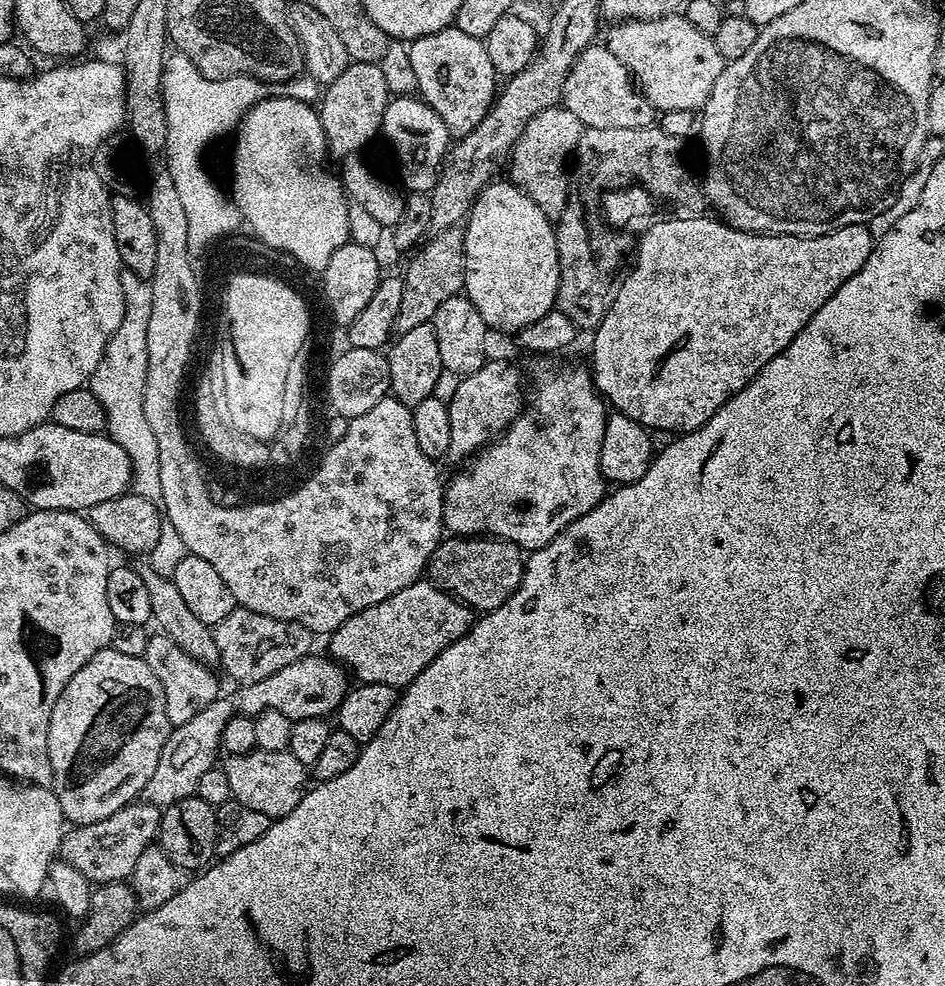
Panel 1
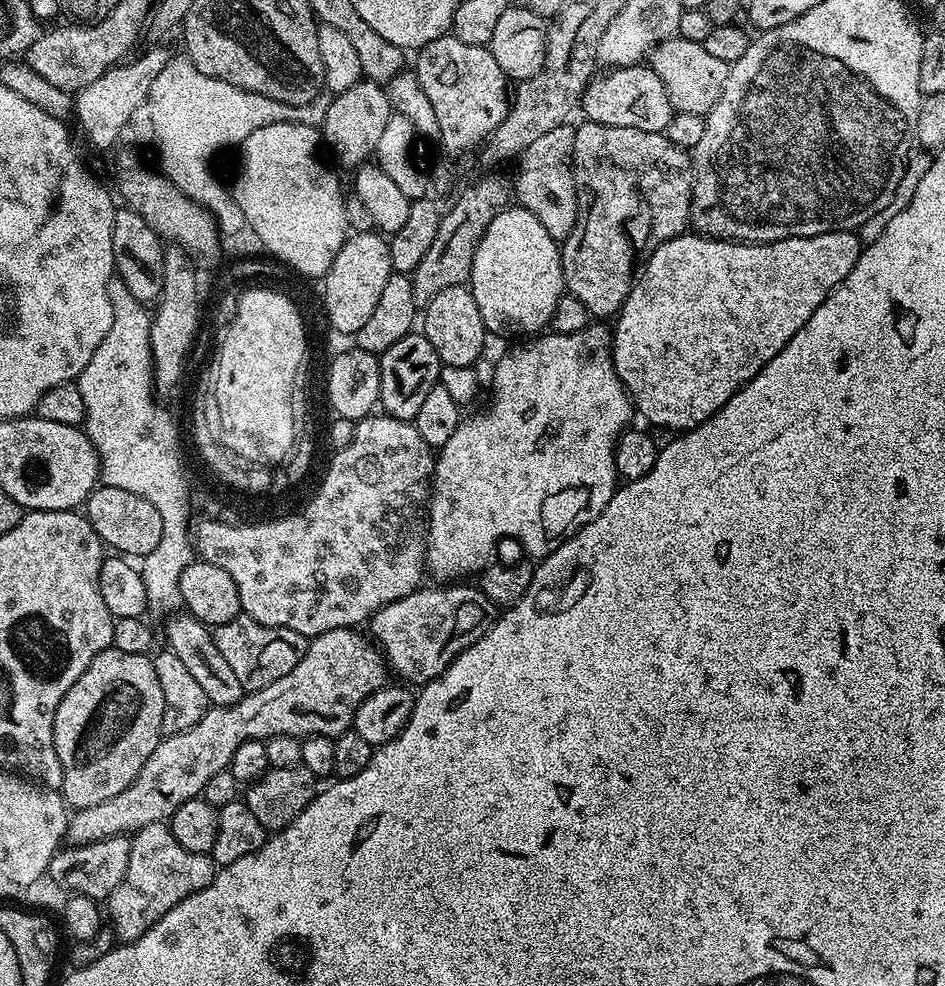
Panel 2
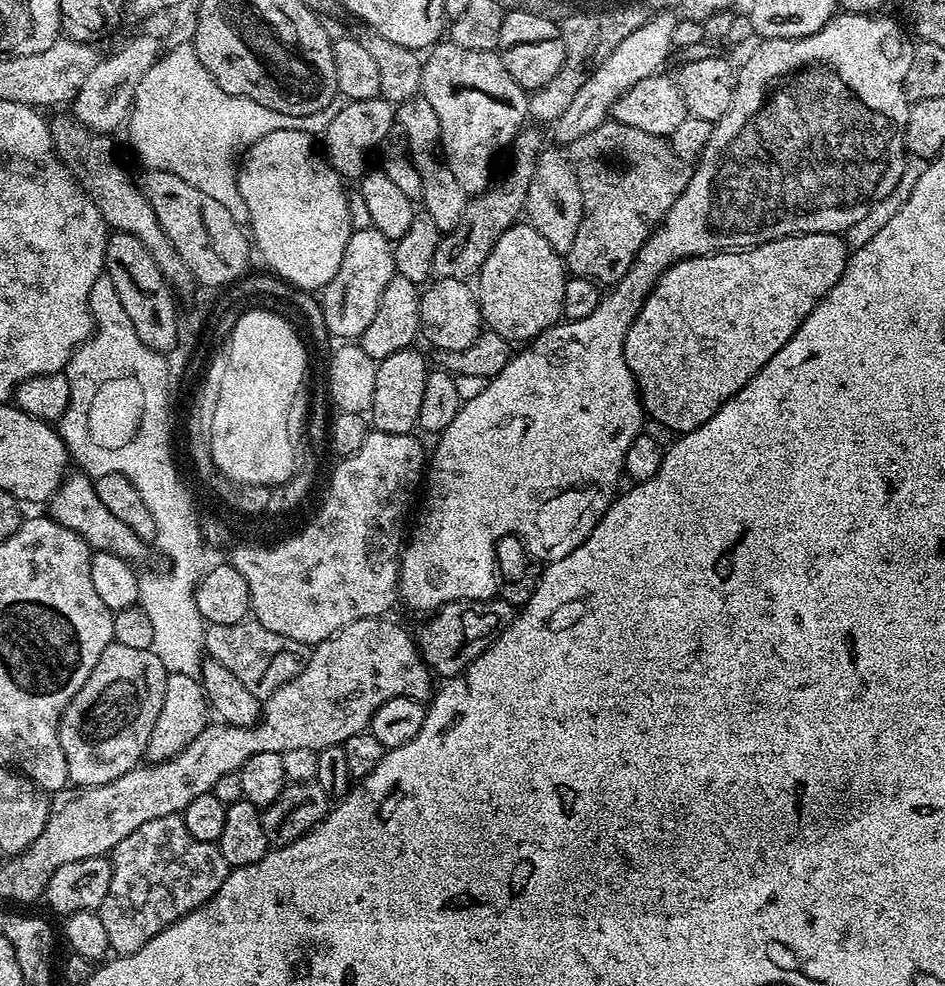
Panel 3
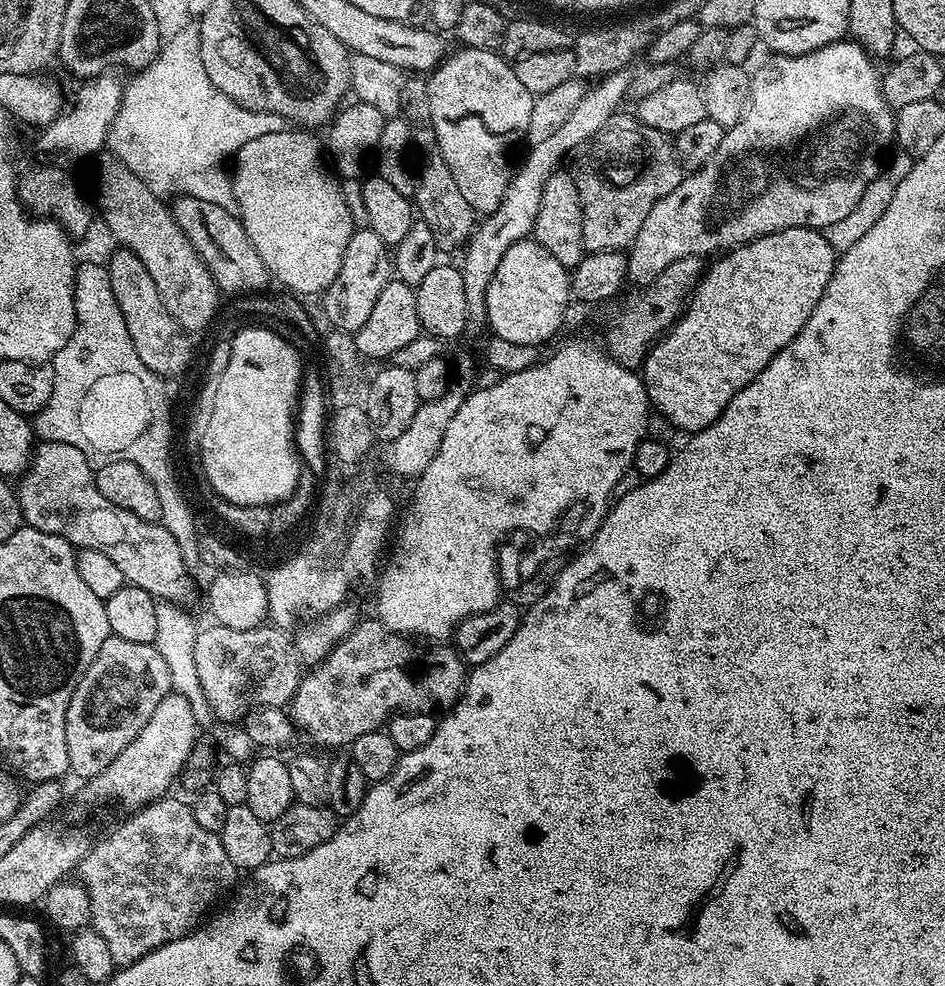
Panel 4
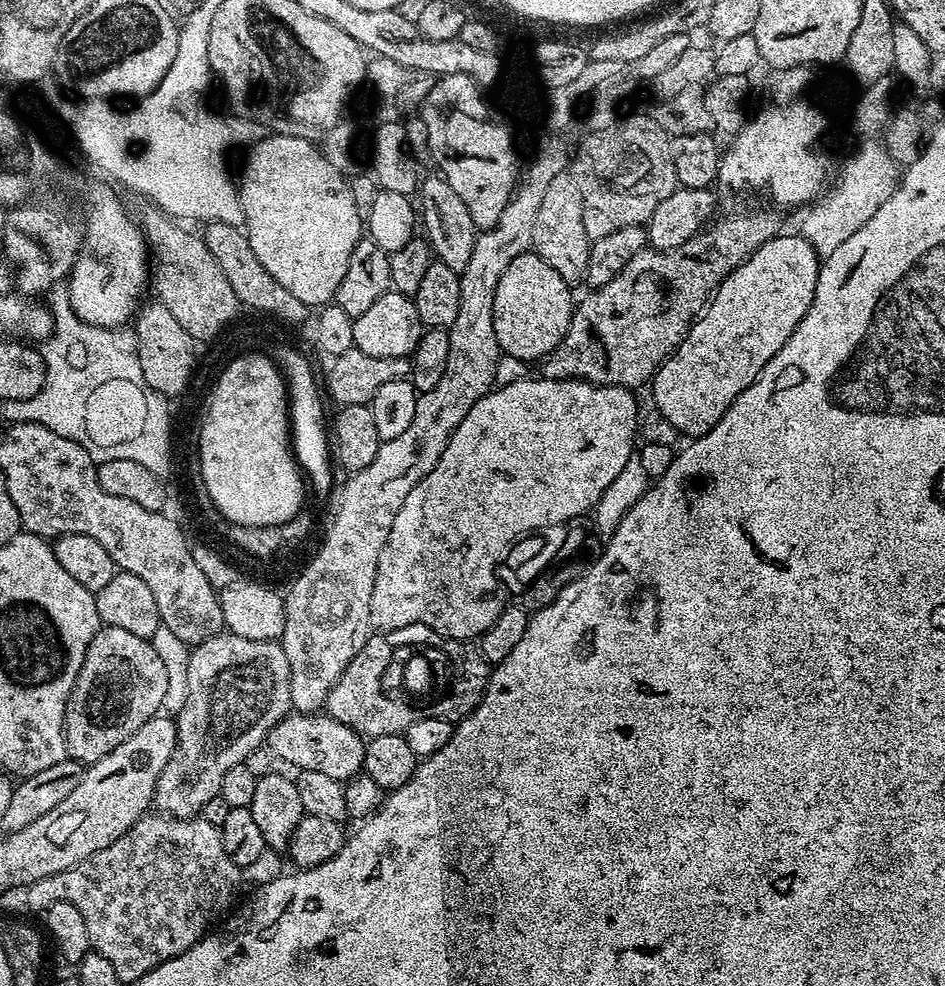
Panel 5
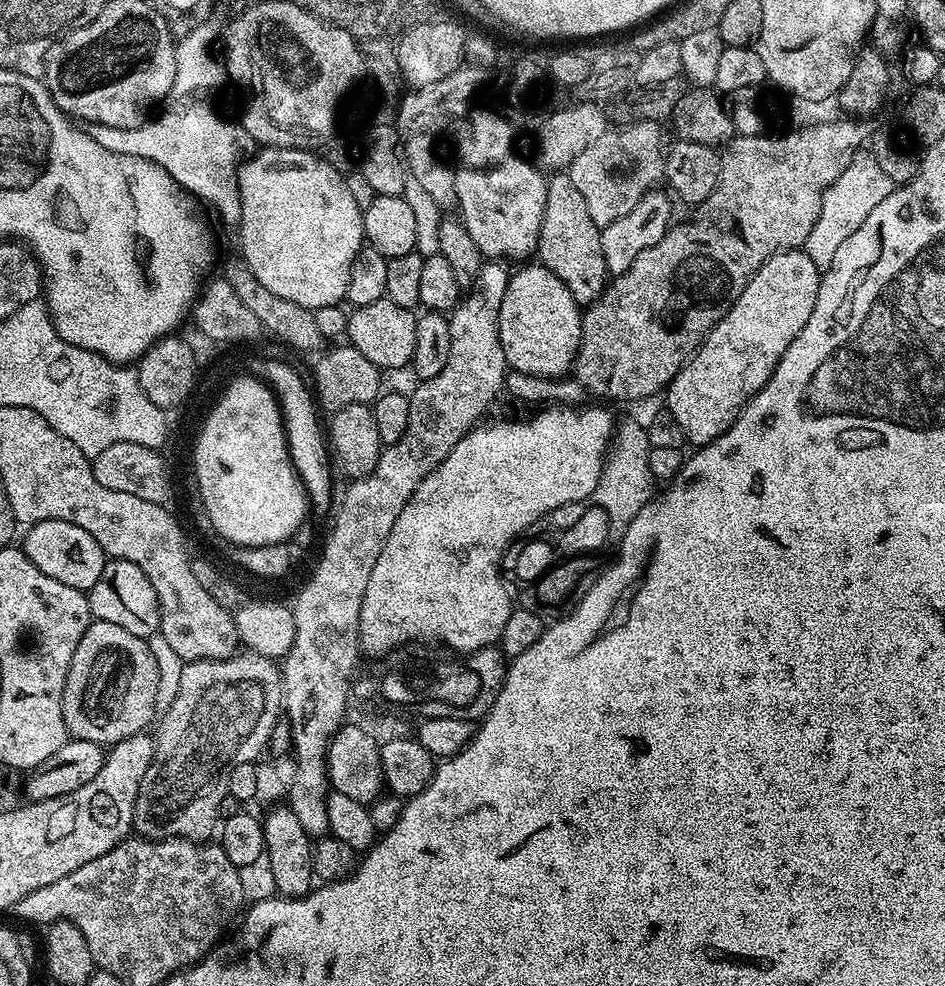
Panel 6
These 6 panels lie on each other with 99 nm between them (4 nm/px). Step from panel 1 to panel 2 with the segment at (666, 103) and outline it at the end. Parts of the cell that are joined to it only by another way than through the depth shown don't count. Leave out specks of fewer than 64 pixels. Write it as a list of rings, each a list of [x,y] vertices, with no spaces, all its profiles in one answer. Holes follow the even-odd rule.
[[[679,34],[660,42],[650,53],[650,71],[662,82],[666,98],[670,98],[673,112],[698,114],[707,117],[708,112],[722,98],[726,86],[729,65],[714,58],[704,43],[688,41]]]

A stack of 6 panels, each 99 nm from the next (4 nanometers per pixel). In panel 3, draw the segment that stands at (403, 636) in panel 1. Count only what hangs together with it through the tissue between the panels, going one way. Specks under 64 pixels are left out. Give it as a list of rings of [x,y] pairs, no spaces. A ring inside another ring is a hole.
[[[493,598],[490,600],[455,600],[435,609],[428,620],[416,632],[414,639],[420,649],[420,657],[429,669],[440,675],[440,678],[455,678],[463,672],[474,658],[486,652],[489,646],[502,635],[514,619],[513,605]],[[429,619],[429,620],[428,620]]]

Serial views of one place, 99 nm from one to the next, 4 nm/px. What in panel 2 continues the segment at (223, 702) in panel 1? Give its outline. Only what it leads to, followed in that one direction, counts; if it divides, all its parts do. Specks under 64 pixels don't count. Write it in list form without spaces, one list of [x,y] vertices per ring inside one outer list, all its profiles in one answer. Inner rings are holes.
[[[339,628],[338,630],[330,630],[323,632],[321,636],[313,636],[309,639],[306,654],[302,654],[302,662],[298,662],[298,666],[294,666],[294,670],[290,670],[290,674],[282,674],[282,678],[278,678],[274,682],[270,682],[270,686],[262,686],[262,690],[250,692],[241,696],[238,702],[227,704],[221,708],[212,706],[207,712],[202,714],[202,718],[198,722],[194,722],[194,726],[190,726],[190,730],[182,730],[173,736],[164,736],[160,741],[160,745],[154,750],[154,754],[150,754],[150,758],[146,758],[146,766],[142,766],[142,770],[138,774],[138,778],[134,778],[134,782],[130,782],[130,786],[126,786],[126,790],[122,790],[122,794],[114,794],[114,798],[106,798],[106,802],[98,802],[98,806],[86,806],[85,808],[77,808],[68,817],[66,840],[69,845],[73,844],[89,844],[95,840],[105,840],[111,836],[122,836],[137,832],[142,826],[150,826],[151,824],[162,824],[171,821],[174,810],[178,810],[178,806],[182,806],[182,802],[187,800],[195,800],[203,793],[206,782],[210,782],[210,778],[214,778],[214,774],[225,771],[231,765],[234,758],[234,750],[238,750],[238,746],[244,740],[262,740],[268,741],[275,736],[294,736],[303,738],[305,736],[330,736],[337,737],[352,728],[352,719],[358,710],[358,706],[370,698],[370,694],[374,694],[380,688],[385,687],[389,683],[390,669],[375,643],[367,635],[364,636],[360,630],[356,628]]]

